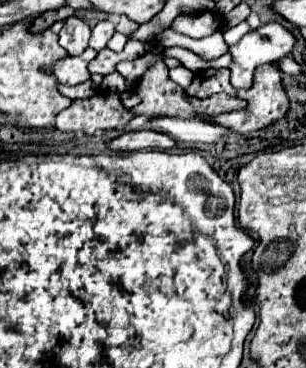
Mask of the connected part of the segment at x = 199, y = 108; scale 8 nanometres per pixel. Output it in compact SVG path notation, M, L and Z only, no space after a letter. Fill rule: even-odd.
M158 60L152 68L148 68L144 72L144 76L136 82L134 86L136 96L140 96L140 104L132 108L132 112L136 116L178 116L178 118L214 118L218 114L224 112L234 112L234 110L242 110L246 108L246 100L236 98L236 96L228 96L228 94L214 94L208 96L206 100L196 100L194 96L186 96L184 88L180 88L176 82L170 80L168 76L168 66L164 64L164 60Z

